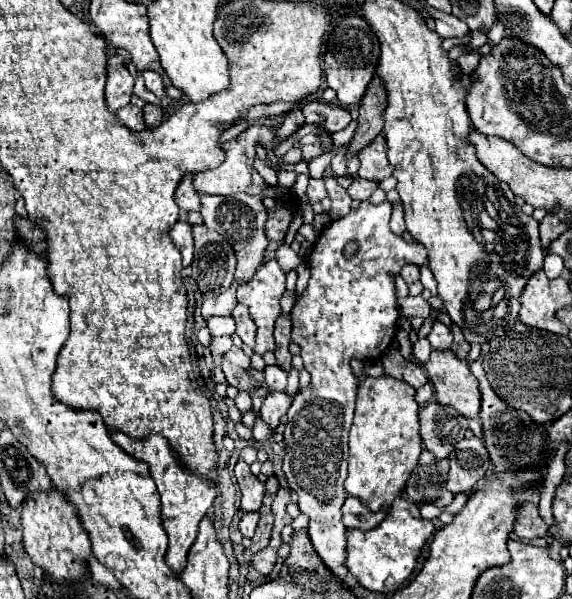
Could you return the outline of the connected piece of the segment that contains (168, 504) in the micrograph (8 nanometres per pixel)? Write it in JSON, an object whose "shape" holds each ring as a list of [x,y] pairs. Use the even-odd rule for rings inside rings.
{"shape":[[[114,430],[110,434],[110,438],[124,450],[128,452],[130,456],[134,456],[136,460],[142,460],[148,464],[150,468],[150,474],[156,482],[156,488],[158,488],[158,494],[162,498],[162,522],[164,522],[164,530],[170,538],[170,546],[168,546],[168,554],[166,554],[166,560],[168,560],[168,566],[174,570],[174,572],[180,572],[184,566],[186,566],[186,554],[188,554],[188,548],[192,546],[194,538],[196,538],[196,532],[198,532],[198,522],[206,516],[208,508],[212,506],[214,498],[218,496],[218,490],[216,490],[216,484],[212,480],[206,480],[202,478],[200,474],[196,476],[196,472],[190,472],[186,470],[186,466],[180,462],[178,454],[172,450],[170,442],[160,436],[160,434],[150,434],[148,438],[142,438],[142,440],[136,440],[136,438],[130,438],[126,436],[124,432],[118,432]]]}

